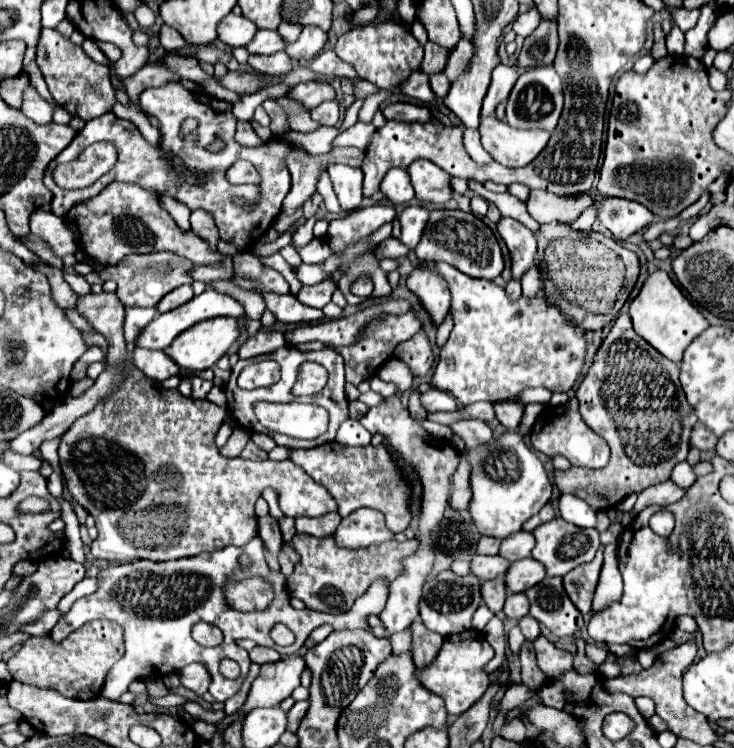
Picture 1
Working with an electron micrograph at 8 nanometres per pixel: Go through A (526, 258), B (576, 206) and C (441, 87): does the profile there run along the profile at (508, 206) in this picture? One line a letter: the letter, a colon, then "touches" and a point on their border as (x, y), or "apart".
A: touches (519, 222)
B: touches (530, 214)
C: apart

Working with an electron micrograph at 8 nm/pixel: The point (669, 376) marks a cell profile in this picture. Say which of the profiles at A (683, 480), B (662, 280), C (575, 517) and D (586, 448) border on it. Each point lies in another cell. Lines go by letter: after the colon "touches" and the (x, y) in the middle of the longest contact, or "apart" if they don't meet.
A: touches (674, 466)
B: touches (649, 342)
C: touches (582, 499)
D: touches (597, 434)

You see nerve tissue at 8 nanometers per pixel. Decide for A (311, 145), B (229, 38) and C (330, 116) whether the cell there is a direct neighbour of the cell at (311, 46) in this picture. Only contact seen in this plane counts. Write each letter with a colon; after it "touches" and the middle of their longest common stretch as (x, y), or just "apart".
A: apart
B: apart
C: apart

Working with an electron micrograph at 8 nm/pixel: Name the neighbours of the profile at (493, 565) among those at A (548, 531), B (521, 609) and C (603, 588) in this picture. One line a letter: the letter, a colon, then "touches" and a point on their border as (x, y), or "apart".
A: apart
B: apart
C: apart

